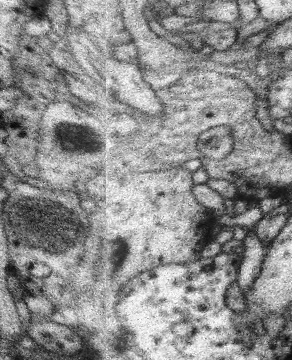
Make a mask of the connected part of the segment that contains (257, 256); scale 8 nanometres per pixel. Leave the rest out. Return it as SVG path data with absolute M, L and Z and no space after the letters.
M254 227L248 230L242 244L242 261L240 261L240 267L238 267L238 279L236 281L240 290L245 293L246 290L251 288L253 281L261 271L267 248L261 244Z

